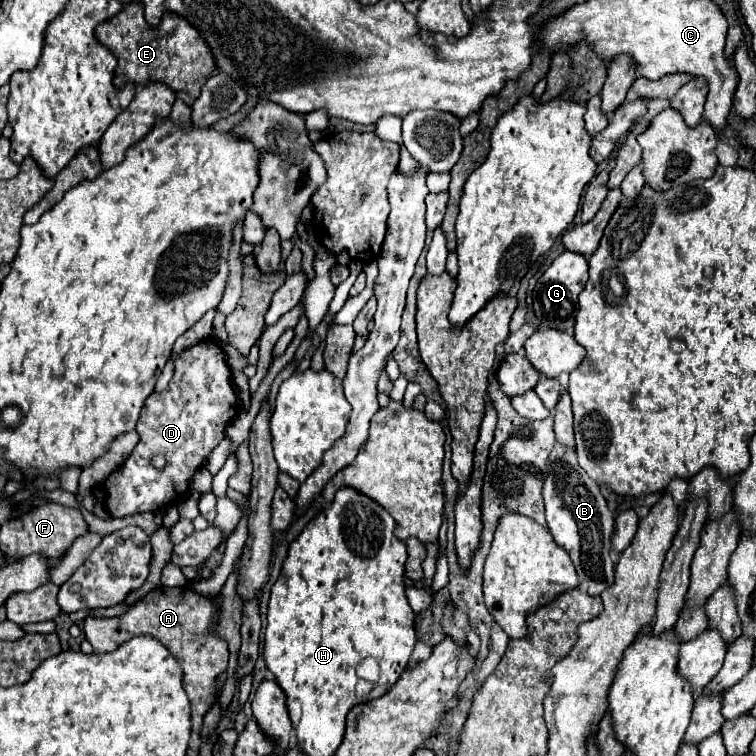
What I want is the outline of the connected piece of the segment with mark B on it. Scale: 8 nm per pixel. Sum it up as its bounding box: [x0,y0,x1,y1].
[542,442,614,596]

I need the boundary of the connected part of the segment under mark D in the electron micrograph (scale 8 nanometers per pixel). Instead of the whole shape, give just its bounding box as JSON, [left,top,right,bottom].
[104,340,240,518]

